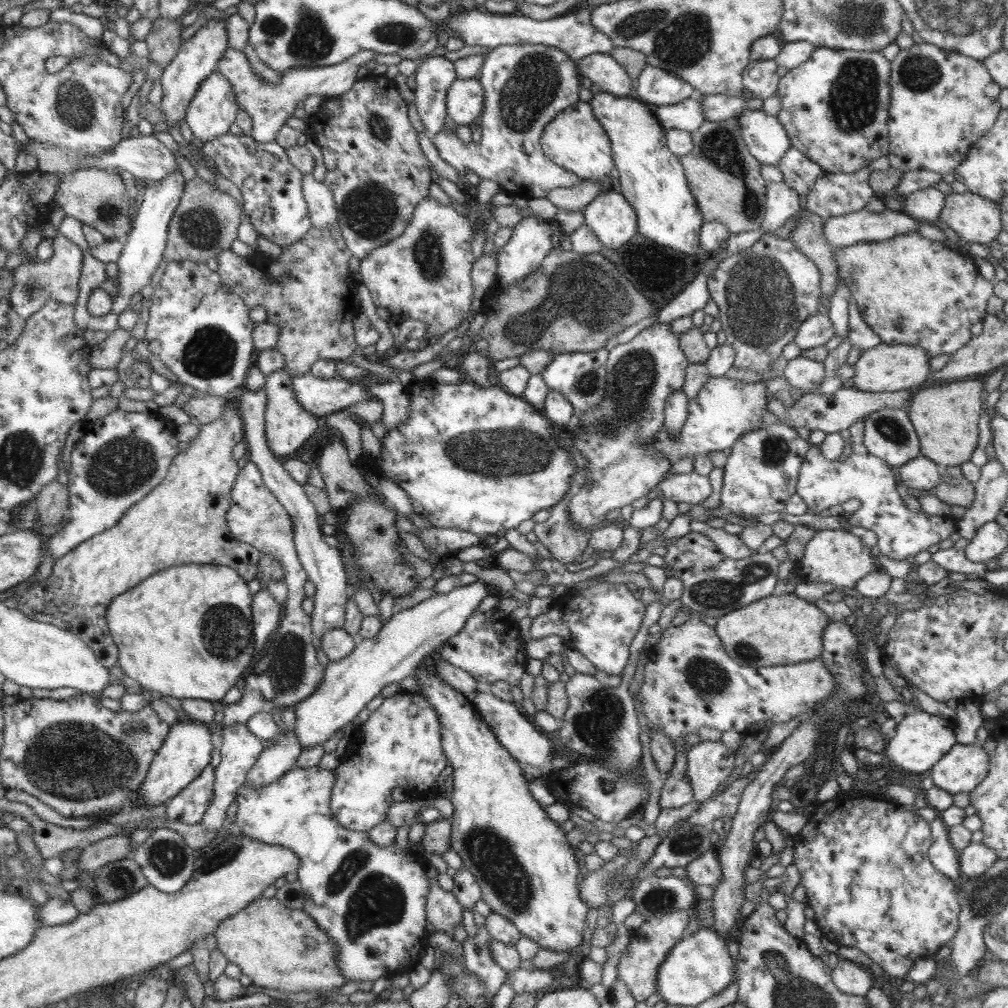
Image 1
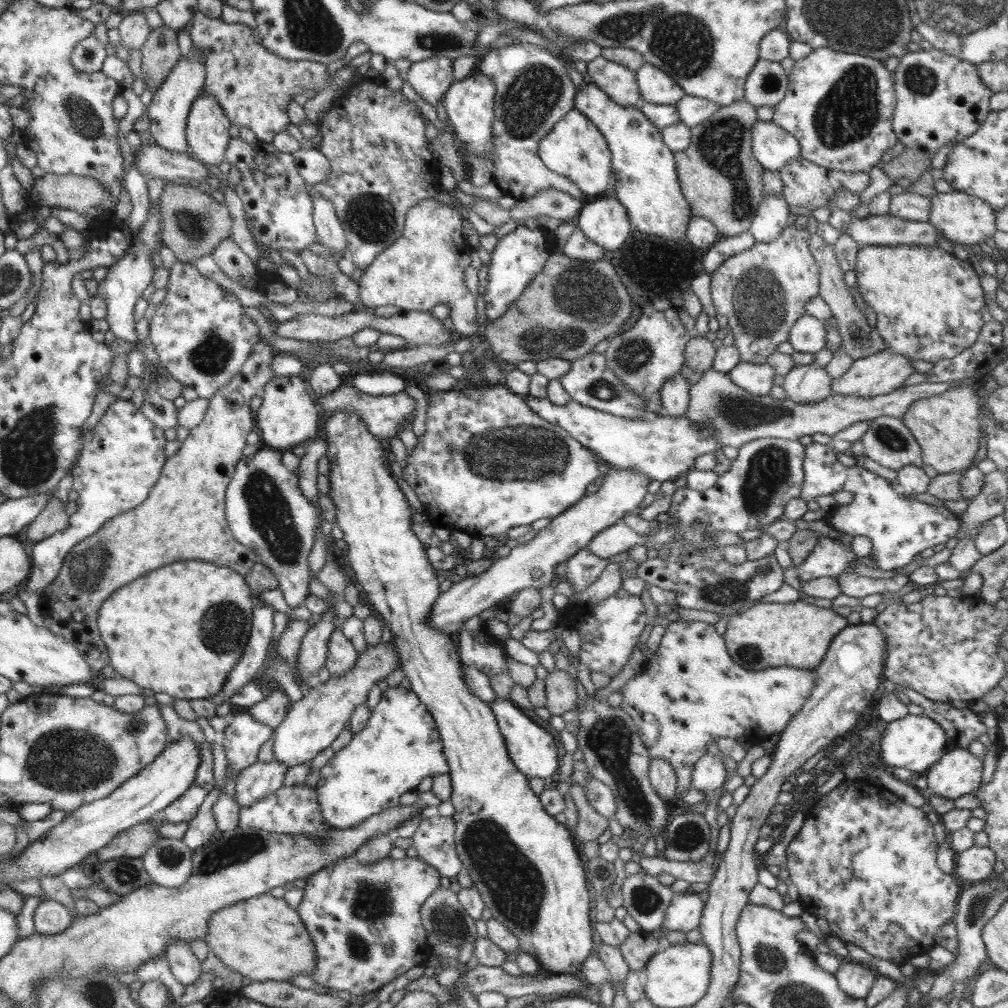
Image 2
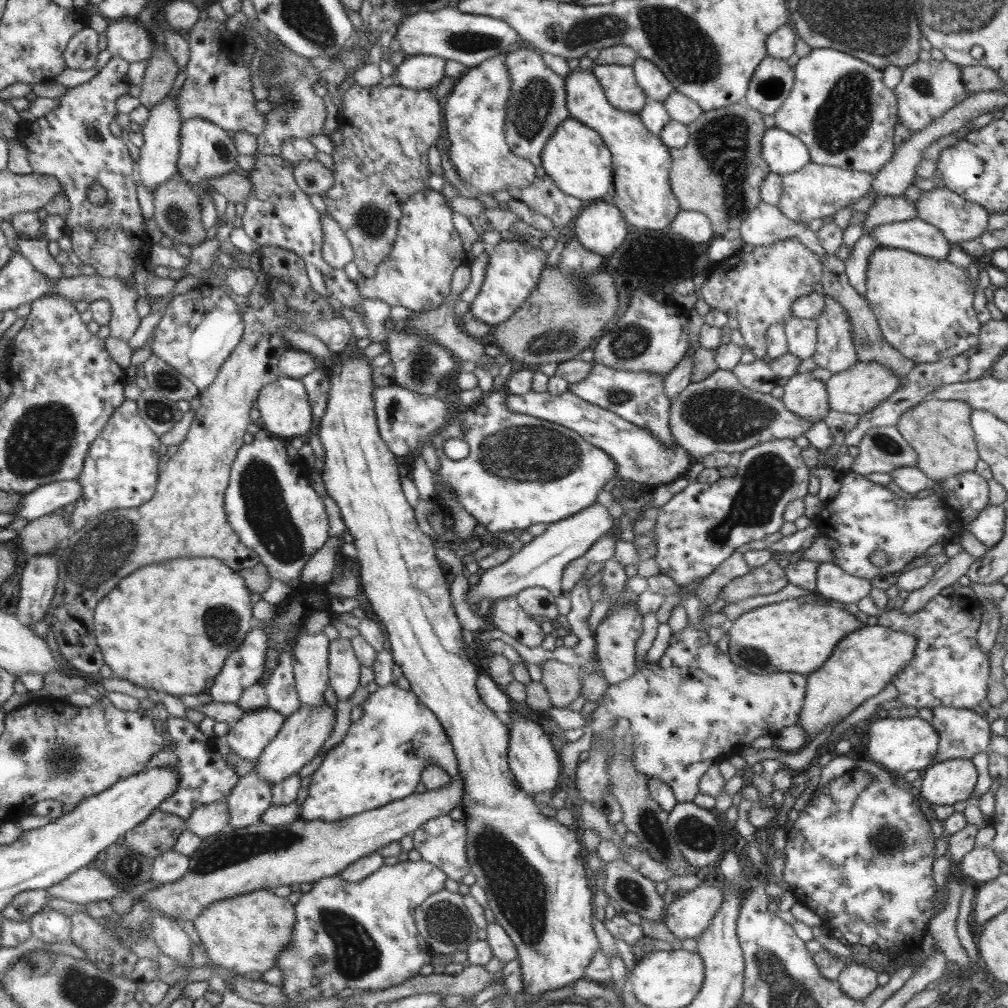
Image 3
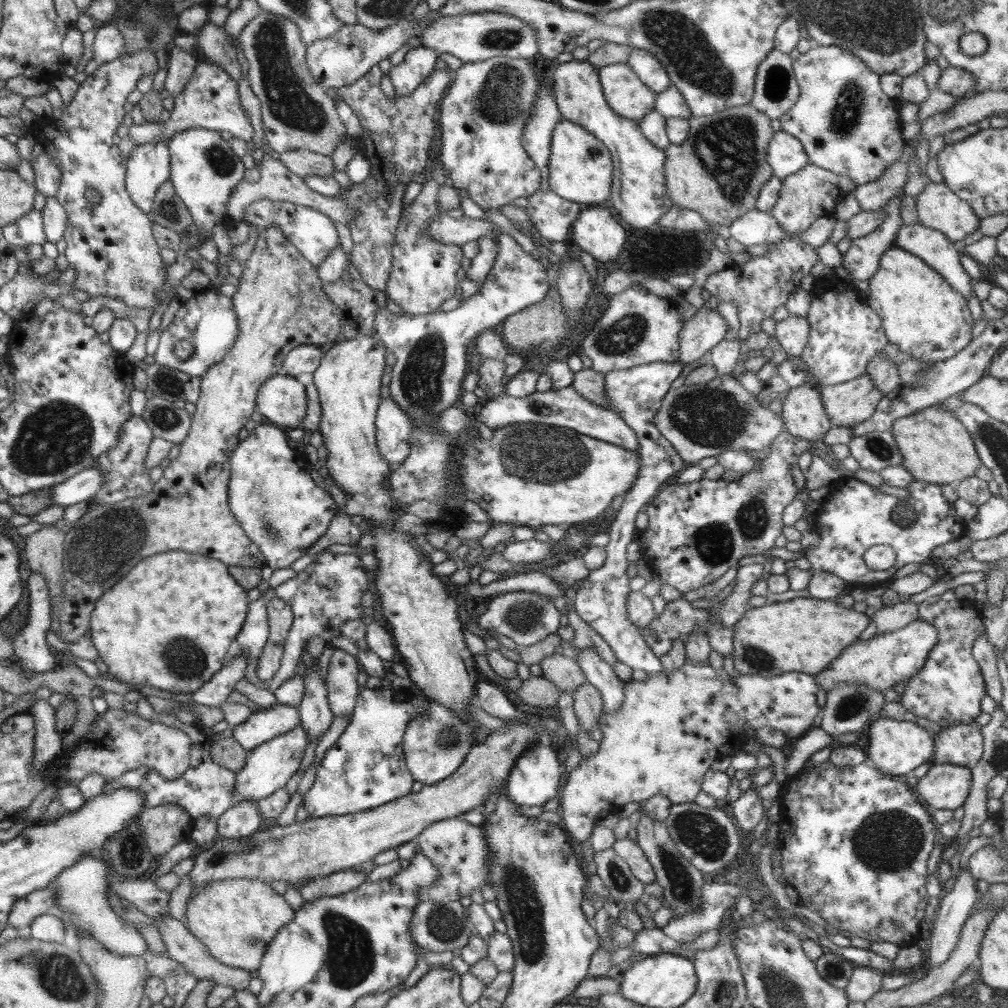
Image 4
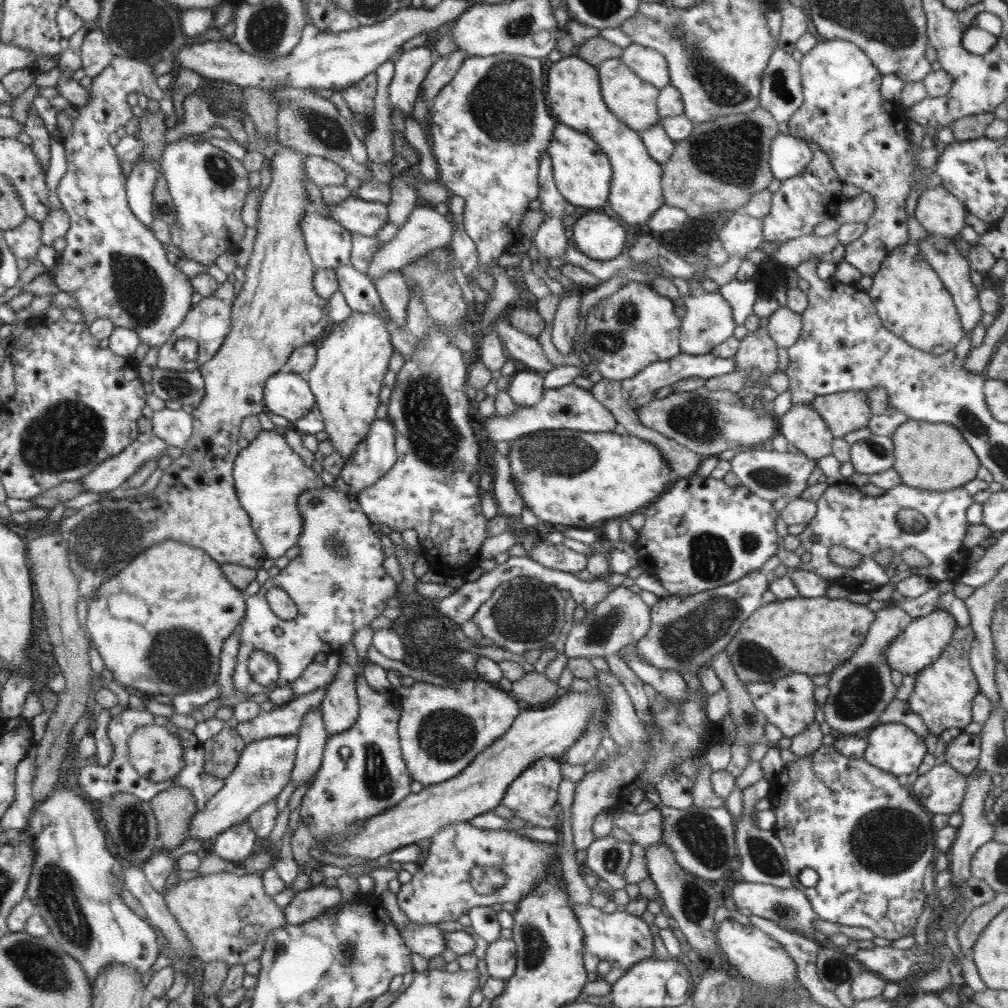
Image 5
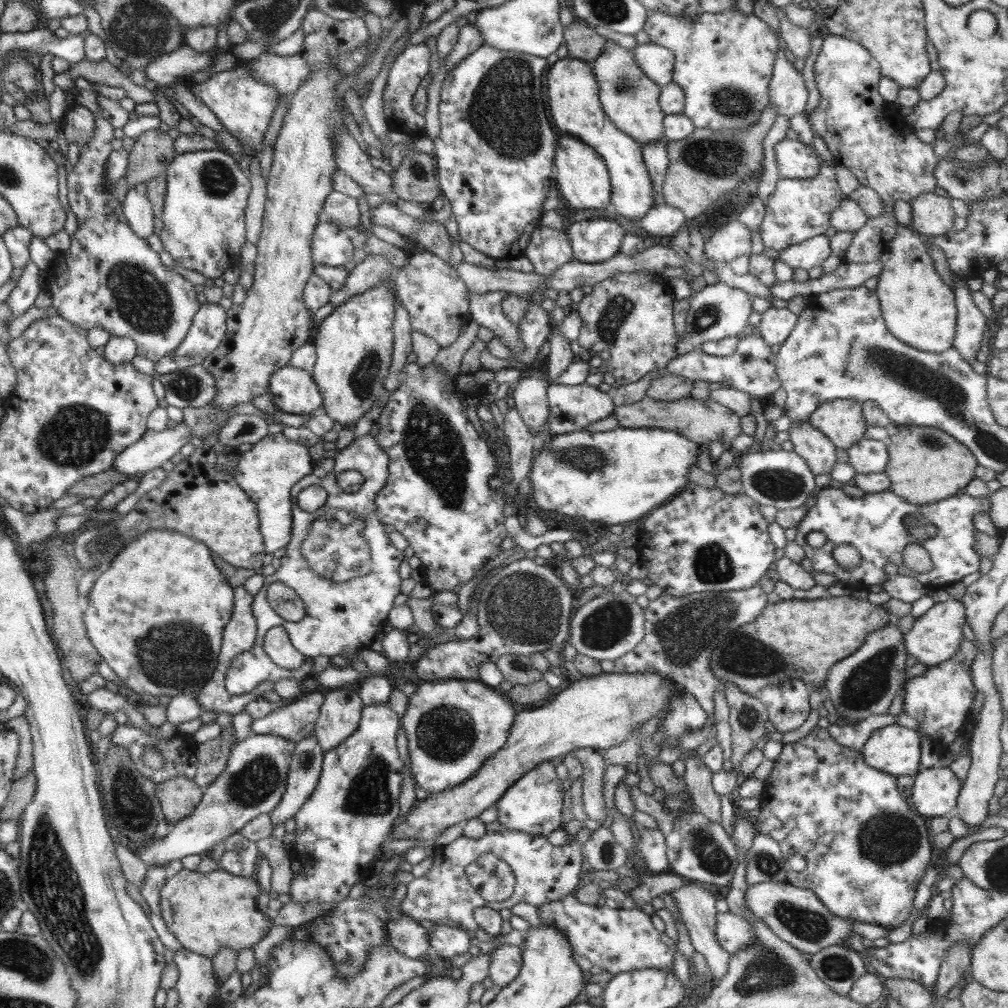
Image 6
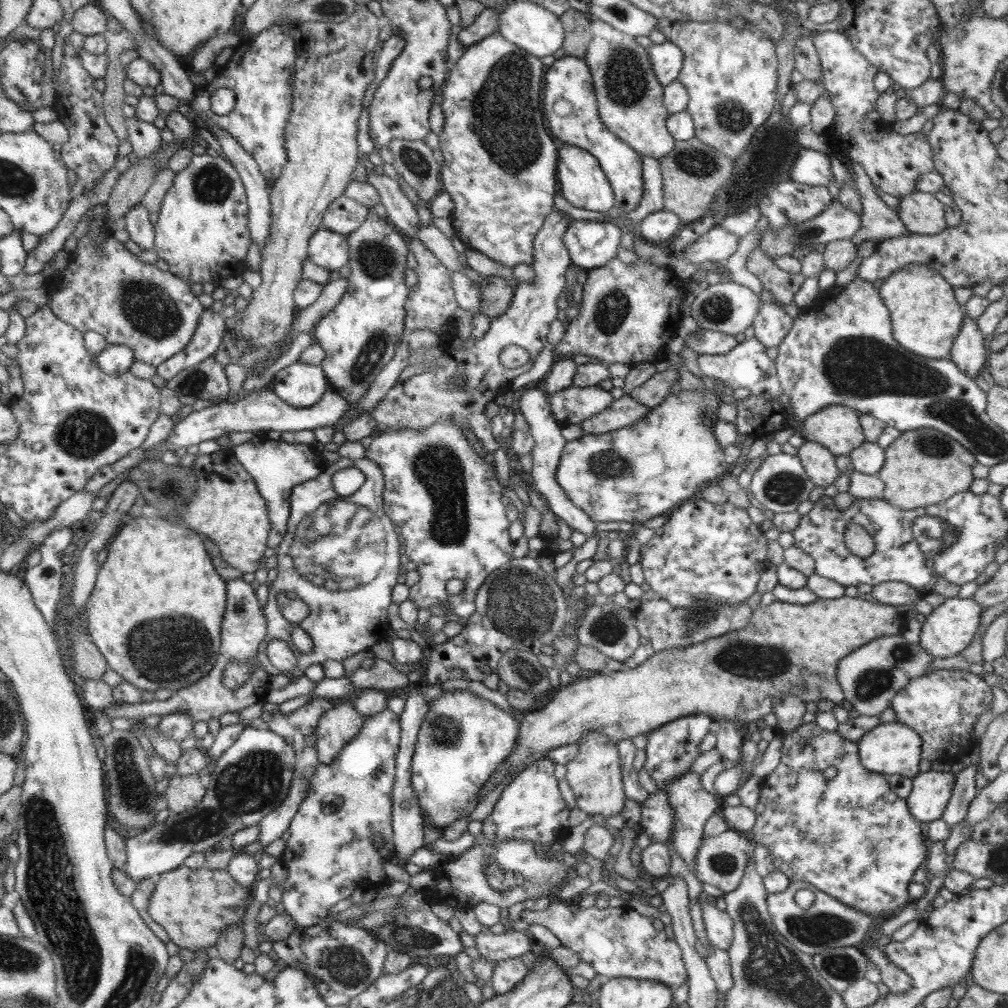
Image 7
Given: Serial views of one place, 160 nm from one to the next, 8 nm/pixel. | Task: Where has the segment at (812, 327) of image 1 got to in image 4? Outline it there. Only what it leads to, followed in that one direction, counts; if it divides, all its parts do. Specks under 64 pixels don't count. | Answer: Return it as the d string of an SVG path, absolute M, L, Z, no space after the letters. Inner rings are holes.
M793 314L776 322L775 338L785 350L787 356L801 356L808 344L810 325L806 318Z

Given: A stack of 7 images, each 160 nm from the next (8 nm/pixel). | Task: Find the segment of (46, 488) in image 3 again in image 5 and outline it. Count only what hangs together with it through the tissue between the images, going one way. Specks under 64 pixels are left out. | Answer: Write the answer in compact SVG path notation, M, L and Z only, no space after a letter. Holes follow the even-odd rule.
M153 431L142 432L136 440L122 452L112 455L102 461L92 472L80 478L78 482L84 485L86 493L109 493L125 486L128 478L150 459L158 459L166 454L166 444Z

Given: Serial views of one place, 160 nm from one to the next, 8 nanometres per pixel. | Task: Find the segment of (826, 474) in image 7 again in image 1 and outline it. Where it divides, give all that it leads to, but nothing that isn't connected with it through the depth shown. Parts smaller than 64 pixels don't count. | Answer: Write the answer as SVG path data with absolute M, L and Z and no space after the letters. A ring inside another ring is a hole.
M799 355L788 361L782 371L786 384L790 383L798 392L817 392L825 375L823 362Z

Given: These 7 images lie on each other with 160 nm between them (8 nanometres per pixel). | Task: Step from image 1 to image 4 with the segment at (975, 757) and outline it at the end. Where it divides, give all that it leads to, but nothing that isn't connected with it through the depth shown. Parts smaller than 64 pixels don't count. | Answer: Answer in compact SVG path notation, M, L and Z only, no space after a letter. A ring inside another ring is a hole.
M931 763L914 791L929 809L955 811L963 806L971 784L970 769L952 764Z

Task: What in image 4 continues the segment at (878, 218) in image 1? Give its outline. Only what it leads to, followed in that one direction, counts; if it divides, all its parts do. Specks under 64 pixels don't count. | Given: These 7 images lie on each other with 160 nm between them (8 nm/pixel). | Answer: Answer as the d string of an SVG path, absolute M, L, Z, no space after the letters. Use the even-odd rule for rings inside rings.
M922 223L902 225L895 238L896 246L921 258L940 276L963 294L967 300L973 290L974 281L962 266L959 252L942 232Z

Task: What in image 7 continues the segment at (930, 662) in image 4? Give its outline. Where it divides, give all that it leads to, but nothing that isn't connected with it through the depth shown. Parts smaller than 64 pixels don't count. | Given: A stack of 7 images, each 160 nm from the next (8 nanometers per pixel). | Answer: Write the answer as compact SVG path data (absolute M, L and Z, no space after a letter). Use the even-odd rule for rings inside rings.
M939 669L923 674L921 677L908 681L908 684L902 690L899 690L891 700L890 708L896 713L898 723L909 726L918 733L922 739L921 760L919 765L920 771L929 771L930 767L936 760L946 758L950 750L956 757L962 750L974 742L974 725L979 719L980 714L990 710L993 694L991 686L983 679L981 675L956 669Z

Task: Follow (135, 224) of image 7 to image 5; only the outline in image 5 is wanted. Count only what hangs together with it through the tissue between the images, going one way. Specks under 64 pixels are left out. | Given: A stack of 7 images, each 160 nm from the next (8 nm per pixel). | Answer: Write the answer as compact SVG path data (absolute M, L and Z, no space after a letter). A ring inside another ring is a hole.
M137 162L126 176L126 194L130 210L149 229L153 218L153 190L161 163Z

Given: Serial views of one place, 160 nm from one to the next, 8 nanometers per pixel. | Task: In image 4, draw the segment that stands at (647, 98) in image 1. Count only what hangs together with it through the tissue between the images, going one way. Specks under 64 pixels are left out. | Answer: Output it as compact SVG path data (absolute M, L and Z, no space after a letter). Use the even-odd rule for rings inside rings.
M633 48L628 56L627 64L640 81L656 93L664 92L671 85L662 64L647 50Z

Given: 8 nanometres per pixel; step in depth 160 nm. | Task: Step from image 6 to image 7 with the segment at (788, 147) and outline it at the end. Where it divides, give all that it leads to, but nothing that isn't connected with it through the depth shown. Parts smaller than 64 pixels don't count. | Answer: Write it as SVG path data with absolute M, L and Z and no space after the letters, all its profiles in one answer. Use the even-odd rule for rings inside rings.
M802 147L790 169L792 181L827 187L833 175L828 154Z

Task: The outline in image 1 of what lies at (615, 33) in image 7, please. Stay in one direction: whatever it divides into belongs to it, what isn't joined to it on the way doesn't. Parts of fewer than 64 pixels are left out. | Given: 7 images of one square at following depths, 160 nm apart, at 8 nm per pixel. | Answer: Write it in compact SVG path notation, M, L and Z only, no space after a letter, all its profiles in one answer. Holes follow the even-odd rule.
M590 54L576 64L581 78L588 78L602 91L619 97L633 95L633 80L609 54Z

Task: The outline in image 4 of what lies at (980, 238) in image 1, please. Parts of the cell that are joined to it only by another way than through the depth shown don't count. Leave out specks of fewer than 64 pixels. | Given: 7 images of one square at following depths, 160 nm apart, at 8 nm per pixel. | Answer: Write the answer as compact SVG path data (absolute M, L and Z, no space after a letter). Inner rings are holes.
M930 181L918 194L916 206L919 222L942 232L952 242L964 240L981 224L974 209L944 183Z

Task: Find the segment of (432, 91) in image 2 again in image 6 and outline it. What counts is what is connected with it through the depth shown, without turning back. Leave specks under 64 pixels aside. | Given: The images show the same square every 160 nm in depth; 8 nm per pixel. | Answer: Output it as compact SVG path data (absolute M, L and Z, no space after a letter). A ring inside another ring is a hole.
M425 44L408 46L392 63L383 90L384 116L386 117L389 131L400 132L417 140L425 136L425 117L414 111L411 101L416 88L420 86L420 82L430 72L430 57L431 51Z

